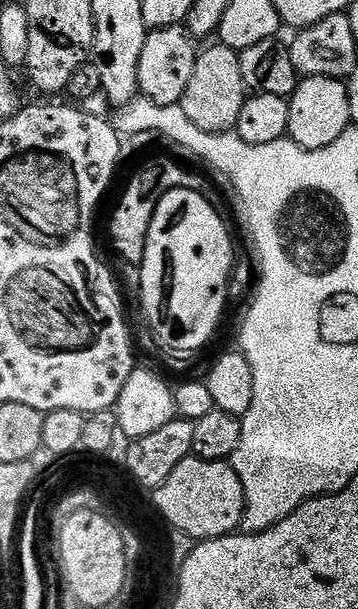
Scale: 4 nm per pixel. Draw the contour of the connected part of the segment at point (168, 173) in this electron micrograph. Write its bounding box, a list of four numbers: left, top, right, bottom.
[110,158,222,268]

